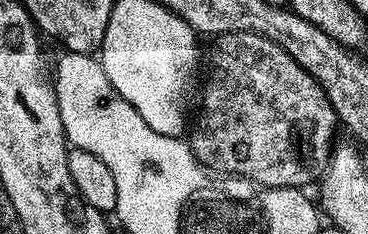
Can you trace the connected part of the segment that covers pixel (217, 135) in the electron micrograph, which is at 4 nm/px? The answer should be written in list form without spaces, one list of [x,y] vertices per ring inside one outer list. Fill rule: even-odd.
[[[222,33],[214,41],[217,42],[210,49],[208,46],[207,49],[207,73],[209,69],[209,78],[206,81],[204,78],[203,81],[203,92],[199,97],[201,110],[198,113],[196,110],[195,120],[192,122],[191,128],[187,133],[189,148],[196,155],[197,161],[214,173],[231,177],[245,177],[249,181],[254,181],[256,185],[301,189],[302,187],[306,187],[305,185],[311,184],[312,181],[314,184],[329,165],[329,157],[335,148],[333,136],[336,135],[337,129],[339,130],[337,113],[331,107],[331,103],[327,99],[327,95],[323,91],[321,84],[306,69],[299,67],[299,63],[295,63],[295,59],[291,59],[291,55],[282,45],[277,45],[263,35],[259,35],[258,33]]]

